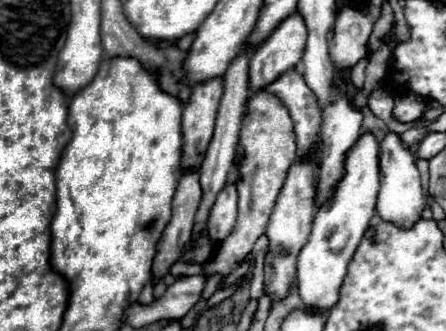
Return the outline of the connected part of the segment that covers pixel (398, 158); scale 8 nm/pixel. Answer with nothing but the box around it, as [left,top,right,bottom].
[377,131,425,227]

